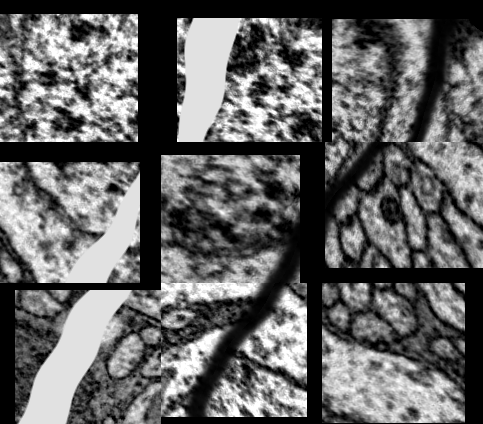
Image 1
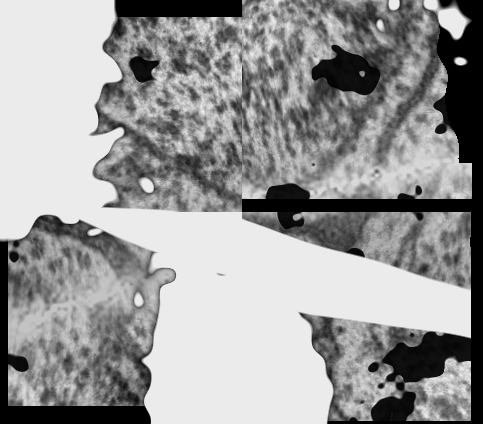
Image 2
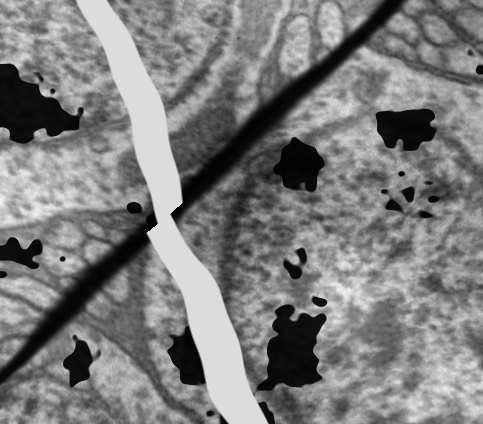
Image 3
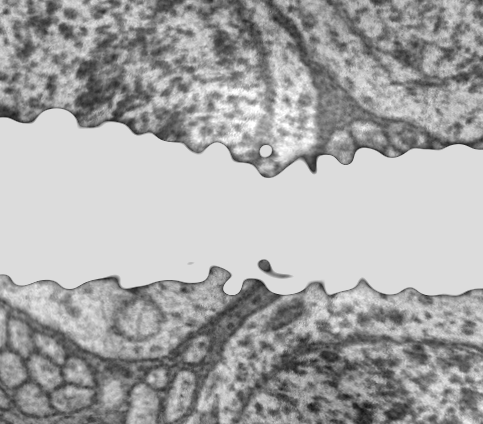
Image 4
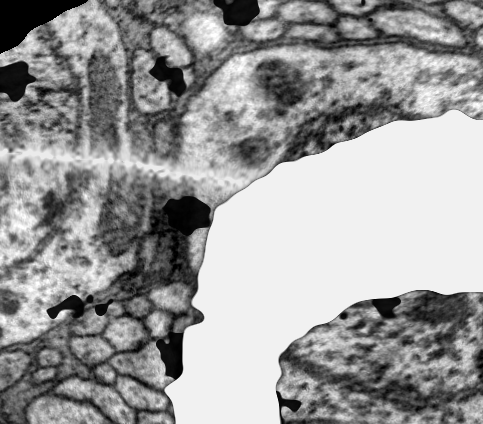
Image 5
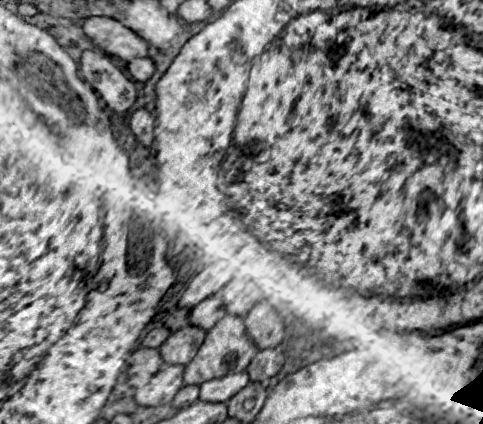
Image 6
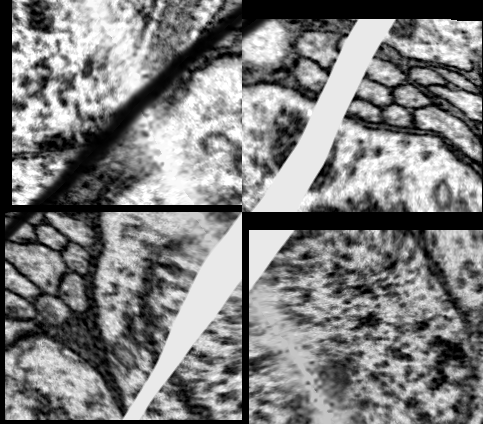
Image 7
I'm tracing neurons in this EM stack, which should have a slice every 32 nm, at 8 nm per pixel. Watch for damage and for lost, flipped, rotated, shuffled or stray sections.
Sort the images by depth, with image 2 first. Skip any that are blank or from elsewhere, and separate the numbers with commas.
2, 4, 1, 6, 3, 7, 5

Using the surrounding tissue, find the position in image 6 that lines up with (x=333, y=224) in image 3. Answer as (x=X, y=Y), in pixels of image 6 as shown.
(x=304, y=165)

